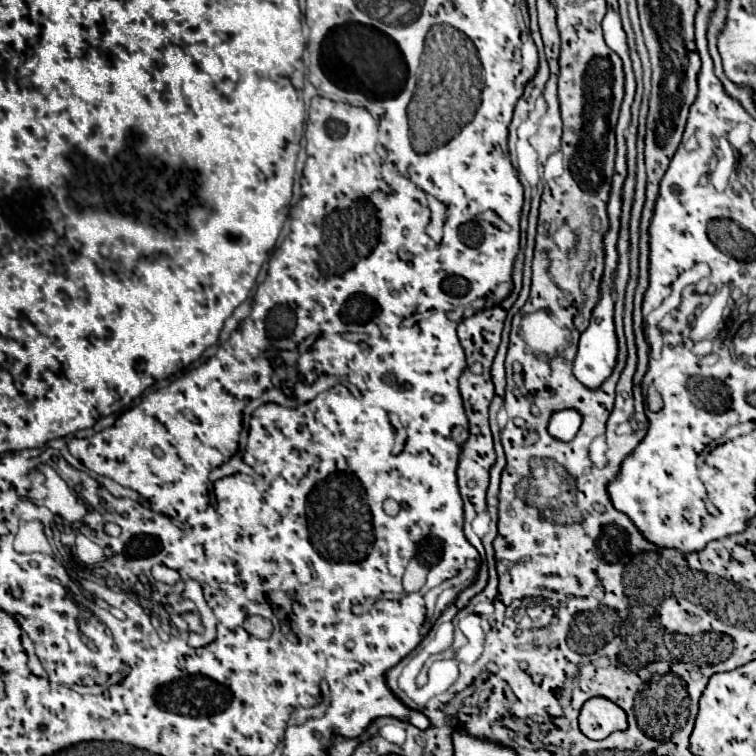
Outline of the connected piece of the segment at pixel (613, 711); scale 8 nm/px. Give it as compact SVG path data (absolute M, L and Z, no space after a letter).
M590 698L580 712L580 730L592 738L602 740L616 730L626 730L626 712L606 698Z

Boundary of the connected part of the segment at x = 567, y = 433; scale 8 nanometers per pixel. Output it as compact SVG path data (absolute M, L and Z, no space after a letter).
M558 410L550 418L548 432L552 438L570 442L580 430L580 424L582 424L582 416L578 414L578 410Z

